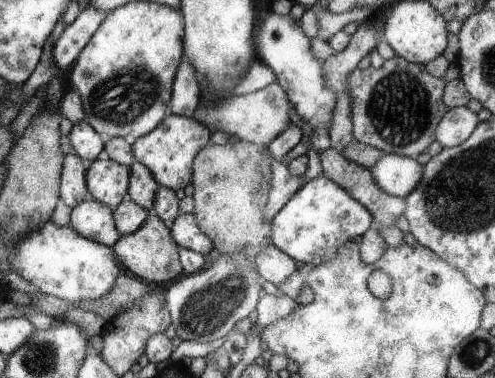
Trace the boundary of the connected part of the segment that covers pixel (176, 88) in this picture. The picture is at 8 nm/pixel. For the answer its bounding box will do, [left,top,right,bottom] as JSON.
[168,58,201,117]

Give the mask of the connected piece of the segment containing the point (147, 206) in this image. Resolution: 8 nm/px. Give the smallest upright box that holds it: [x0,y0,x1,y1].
[126,161,160,212]

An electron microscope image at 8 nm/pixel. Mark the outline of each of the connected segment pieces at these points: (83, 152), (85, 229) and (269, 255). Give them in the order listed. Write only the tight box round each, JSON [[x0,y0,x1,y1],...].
[[68,120,105,162],[69,199,122,246],[255,243,296,286]]

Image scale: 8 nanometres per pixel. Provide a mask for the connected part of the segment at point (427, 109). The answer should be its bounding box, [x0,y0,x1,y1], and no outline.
[348,56,448,158]

